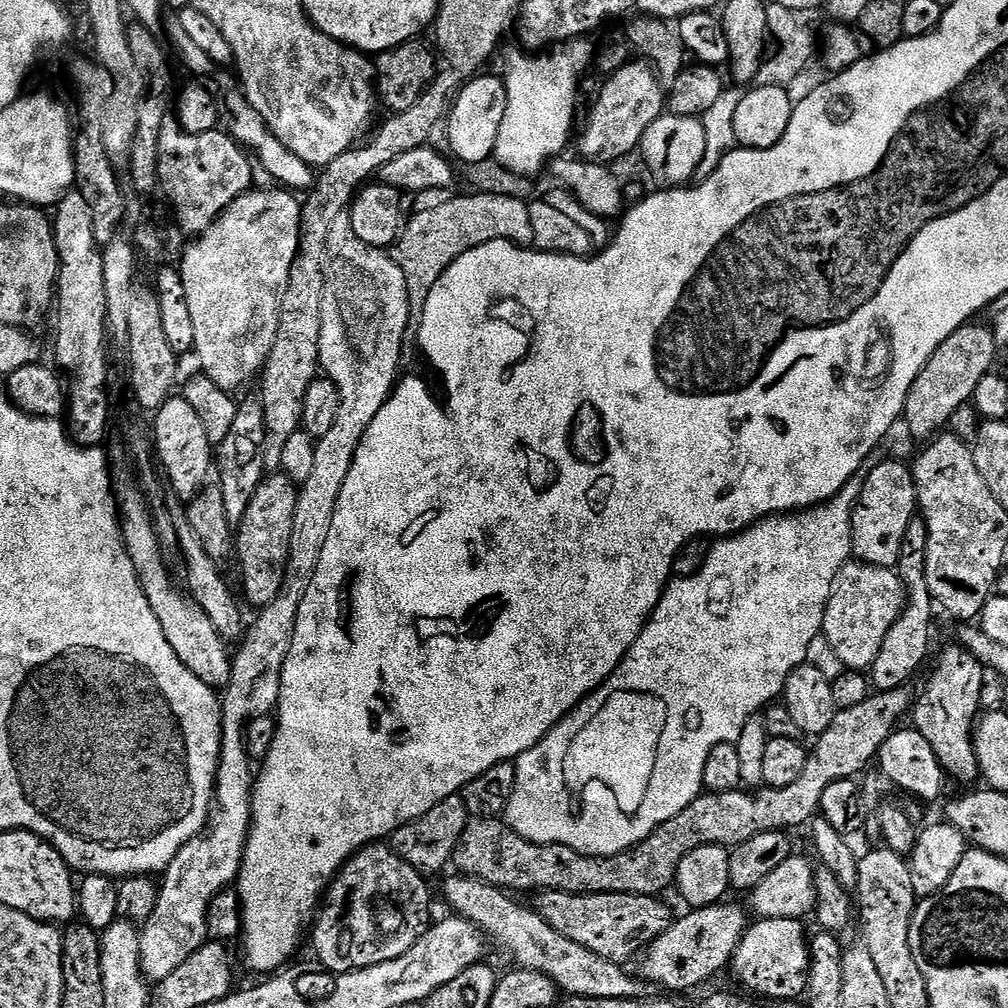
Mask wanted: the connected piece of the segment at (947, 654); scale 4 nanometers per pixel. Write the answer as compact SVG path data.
M950 644L936 658L924 690L913 703L913 729L926 738L945 773L956 780L972 780L979 775L973 743L973 728L981 711L986 670L965 648Z

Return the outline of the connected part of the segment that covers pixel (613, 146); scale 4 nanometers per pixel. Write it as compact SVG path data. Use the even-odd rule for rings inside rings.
M621 63L600 88L588 117L584 120L584 129L580 132L581 157L589 161L611 162L627 152L635 153L640 146L644 132L666 108L666 92L651 63Z

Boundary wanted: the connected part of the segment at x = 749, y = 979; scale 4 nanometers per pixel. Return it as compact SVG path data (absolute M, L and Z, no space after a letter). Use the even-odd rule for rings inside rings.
M763 918L749 923L730 961L730 972L736 975L741 989L749 988L744 990L753 997L765 996L766 999L777 1002L799 1001L807 993L810 940L807 935L804 937L804 928L800 924L803 923L799 919L765 920Z

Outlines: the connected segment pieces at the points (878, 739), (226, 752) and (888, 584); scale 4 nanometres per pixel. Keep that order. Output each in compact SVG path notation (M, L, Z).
M907 687L895 688L889 692L876 692L859 702L858 706L837 711L836 716L830 722L830 726L823 734L815 737L811 745L806 766L802 774L798 774L798 782L790 782L790 786L781 788L761 787L759 790L737 790L733 792L705 791L697 796L682 814L670 818L662 826L658 826L648 837L633 848L625 852L619 852L613 856L587 856L578 850L570 850L570 846L561 844L535 844L532 840L522 838L507 822L500 818L482 816L469 819L468 824L462 830L462 834L456 843L456 849L452 851L455 871L462 876L469 876L475 880L481 880L492 884L501 890L513 890L535 893L539 890L550 892L569 892L570 894L638 894L639 896L656 896L663 888L671 889L676 879L676 871L679 863L686 854L690 854L696 847L706 847L716 844L727 850L734 849L737 845L745 843L748 839L766 832L787 833L788 828L800 828L809 823L819 813L822 793L830 782L850 780L859 777L859 772L868 763L877 759L886 738L901 723L900 719L907 717L910 712L910 698L908 700Z
M280 598L273 599L269 601L268 604L263 605L259 609L260 614L247 625L245 629L245 633L239 643L239 650L233 655L232 659L232 672L231 672L231 681L228 684L228 687L223 691L221 697L221 735L220 735L220 756L219 756L219 766L216 768L216 782L213 788L213 802L212 807L209 809L208 819L205 822L203 830L195 835L190 840L185 841L179 850L176 851L174 859L168 863L168 867L165 868L158 889L157 896L155 900L155 906L152 914L150 914L150 918L144 920L141 923L139 933L139 964L140 970L145 976L145 979L148 979L152 982L160 981L170 973L174 972L182 962L188 957L194 949L198 946L198 941L201 941L205 934L207 933L207 915L208 915L208 907L210 905L211 899L215 897L222 890L227 889L239 875L240 870L240 862L244 853L244 842L247 840L247 831L248 825L251 823L251 787L254 783L254 772L253 769L250 770L250 763L252 763L252 758L248 753L248 749L246 747L245 742L245 733L246 733L246 725L251 722L255 718L261 718L263 716L271 715L275 711L275 706L280 699L280 674L281 668L285 662L285 656L289 652L289 642L293 638L293 628L296 625L296 604L288 603L280 601Z
M859 562L841 566L826 602L822 634L845 669L859 672L871 669L890 626L899 618L905 603L905 586L893 569Z

